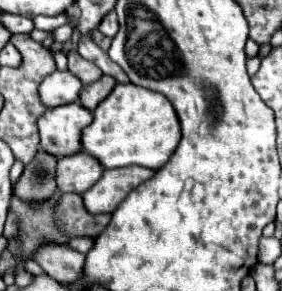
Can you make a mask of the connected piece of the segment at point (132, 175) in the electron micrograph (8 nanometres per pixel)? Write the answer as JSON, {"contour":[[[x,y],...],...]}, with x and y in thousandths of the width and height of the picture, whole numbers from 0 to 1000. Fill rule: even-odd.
{"contour":[[[447,570],[433,584],[376,584],[348,632],[291,667],[298,701],[326,735],[404,729],[418,701],[504,625],[532,619],[546,584],[518,584],[504,570]]]}

